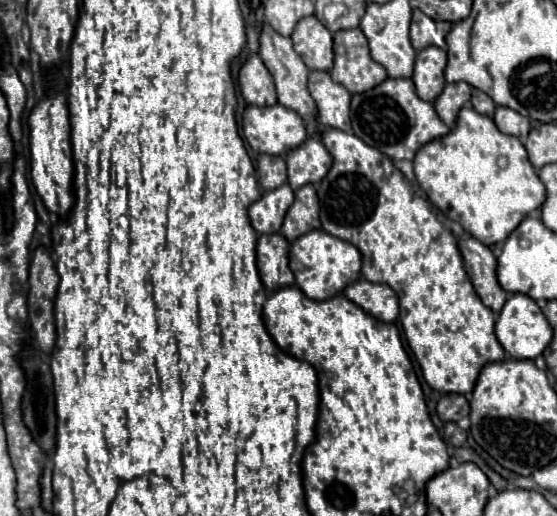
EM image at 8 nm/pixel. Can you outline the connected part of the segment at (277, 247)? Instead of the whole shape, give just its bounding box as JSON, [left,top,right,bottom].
[256,234,294,292]

